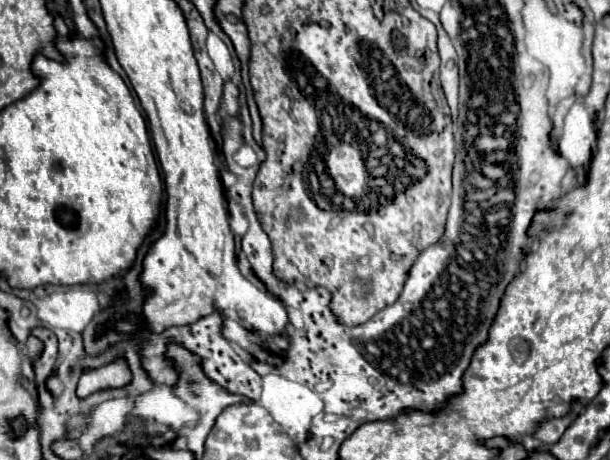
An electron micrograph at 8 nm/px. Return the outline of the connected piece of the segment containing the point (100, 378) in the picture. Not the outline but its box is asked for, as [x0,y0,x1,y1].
[77,358,131,398]

